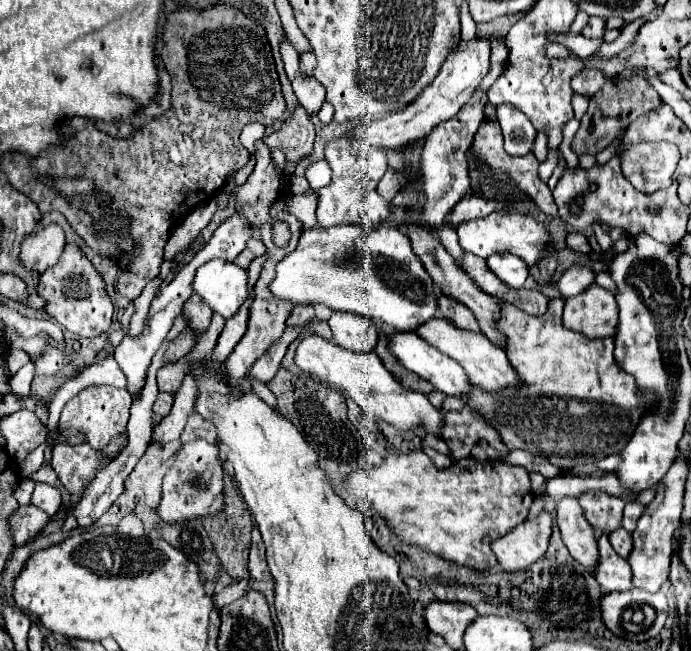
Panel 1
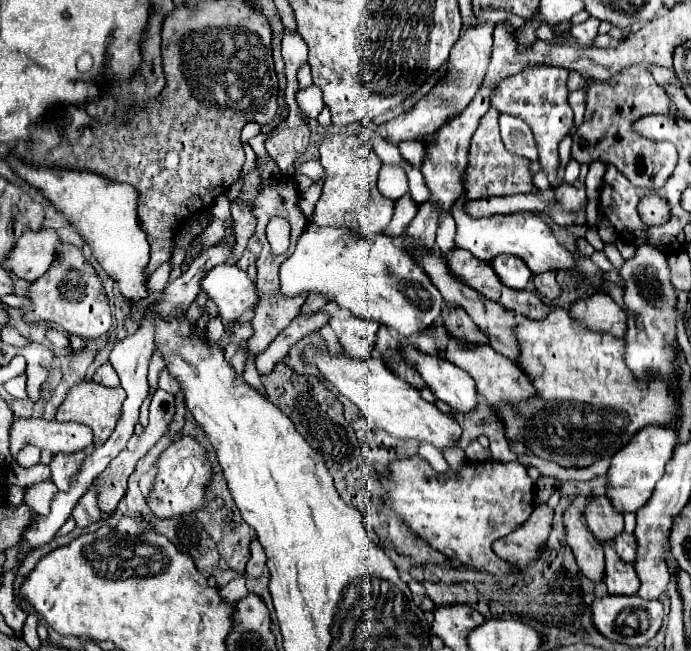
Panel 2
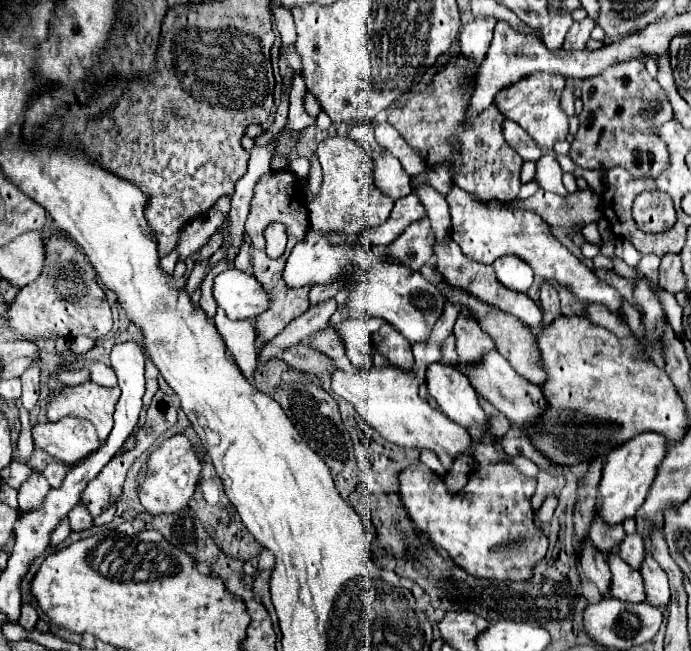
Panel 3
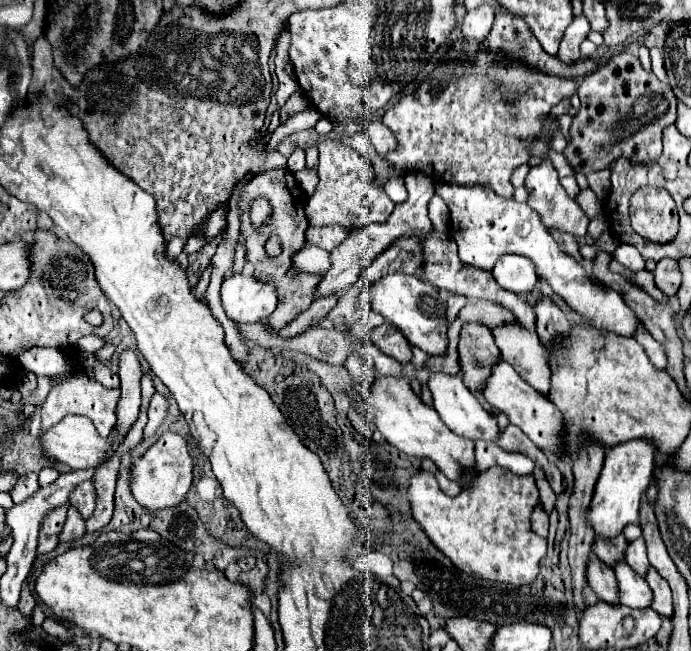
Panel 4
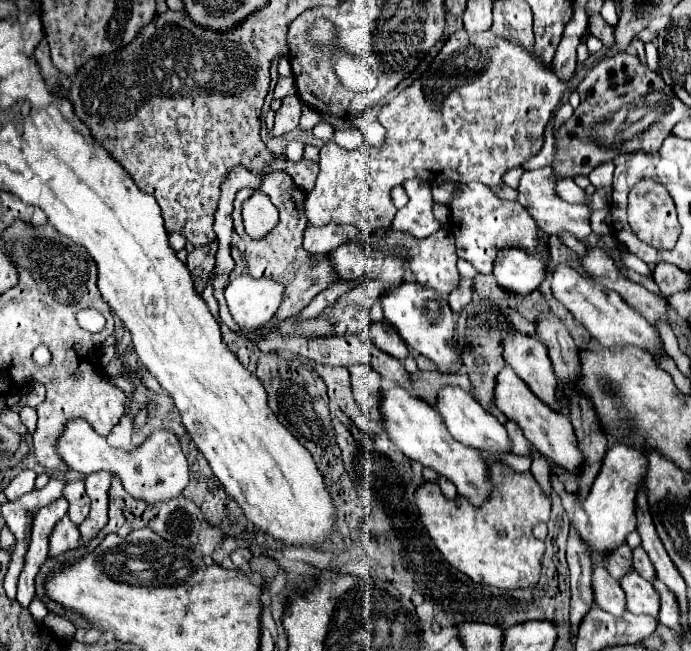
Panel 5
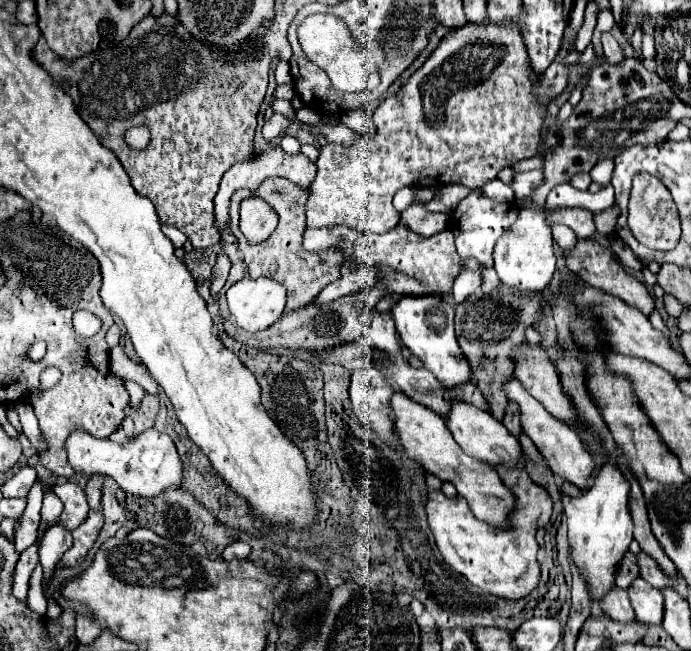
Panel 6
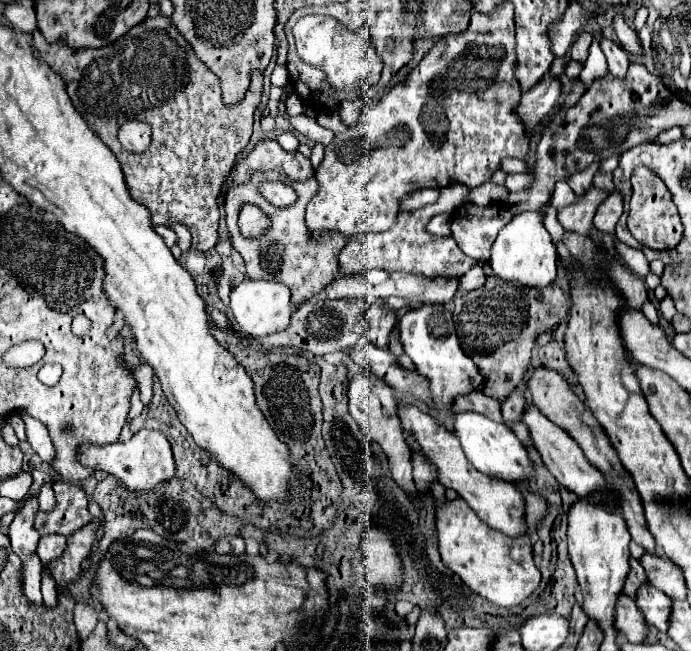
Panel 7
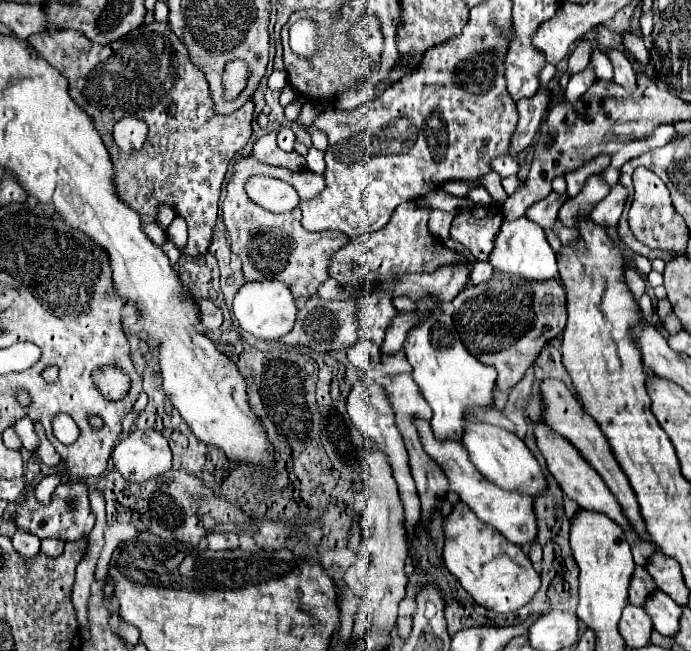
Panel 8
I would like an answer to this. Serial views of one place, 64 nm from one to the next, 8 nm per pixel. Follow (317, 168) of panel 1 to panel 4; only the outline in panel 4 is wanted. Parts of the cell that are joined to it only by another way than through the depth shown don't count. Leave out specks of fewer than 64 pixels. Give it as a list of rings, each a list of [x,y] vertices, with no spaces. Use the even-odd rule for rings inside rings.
[[[296,148],[296,150],[292,152],[292,156],[288,158],[288,168],[290,168],[292,172],[300,172],[300,170],[304,170],[304,168],[306,168],[304,152],[302,152],[300,148]]]

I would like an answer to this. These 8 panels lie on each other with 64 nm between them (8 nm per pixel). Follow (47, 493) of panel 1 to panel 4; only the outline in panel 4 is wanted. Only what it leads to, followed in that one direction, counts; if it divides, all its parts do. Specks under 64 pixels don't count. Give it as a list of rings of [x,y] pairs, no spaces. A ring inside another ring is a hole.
[[[26,472],[20,476],[20,480],[16,482],[16,488],[12,488],[12,500],[14,504],[22,504],[24,500],[28,500],[30,496],[34,496],[36,492],[40,490],[40,484],[38,484],[38,474],[34,472]]]

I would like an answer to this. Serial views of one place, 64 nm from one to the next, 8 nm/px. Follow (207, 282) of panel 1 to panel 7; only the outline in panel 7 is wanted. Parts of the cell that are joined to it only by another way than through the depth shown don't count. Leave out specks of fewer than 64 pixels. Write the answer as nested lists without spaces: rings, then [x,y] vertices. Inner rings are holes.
[[[246,278],[230,292],[230,310],[234,314],[236,324],[242,332],[250,336],[264,336],[278,330],[284,330],[290,322],[292,306],[290,306],[290,292],[284,284],[268,282],[268,280],[250,280]]]

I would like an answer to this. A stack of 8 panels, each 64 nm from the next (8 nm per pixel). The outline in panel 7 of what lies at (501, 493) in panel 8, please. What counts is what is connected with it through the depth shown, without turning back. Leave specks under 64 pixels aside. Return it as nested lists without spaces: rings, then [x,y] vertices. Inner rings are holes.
[[[398,404],[398,418],[402,422],[404,434],[412,436],[418,444],[420,444],[420,452],[426,456],[426,460],[436,468],[438,472],[438,480],[446,486],[446,488],[454,488],[466,502],[468,506],[476,512],[476,516],[488,524],[494,530],[500,530],[508,536],[520,536],[526,532],[524,528],[524,500],[522,494],[508,482],[492,478],[484,472],[480,472],[478,468],[472,466],[472,462],[464,456],[458,438],[446,430],[444,426],[436,424],[436,420],[422,412],[420,408],[412,406],[412,404]]]

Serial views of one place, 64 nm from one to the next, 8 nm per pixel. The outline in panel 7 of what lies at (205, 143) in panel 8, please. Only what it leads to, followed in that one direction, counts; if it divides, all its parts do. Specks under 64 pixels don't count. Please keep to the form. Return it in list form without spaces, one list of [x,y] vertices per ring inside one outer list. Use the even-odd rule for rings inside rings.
[[[160,14],[154,18],[146,18],[130,32],[126,32],[124,38],[98,50],[84,48],[72,52],[62,42],[48,44],[38,30],[34,30],[34,46],[46,60],[46,64],[58,76],[62,76],[76,110],[82,114],[88,126],[114,152],[126,176],[132,198],[148,204],[152,212],[152,222],[166,226],[184,224],[192,234],[192,250],[208,252],[218,240],[220,214],[216,198],[220,194],[224,176],[232,170],[236,156],[246,148],[252,136],[254,110],[260,102],[238,102],[232,106],[224,104],[220,96],[220,78],[202,60],[196,60],[194,50],[178,32],[174,22],[168,16]],[[128,120],[140,120],[152,126],[150,148],[142,154],[124,150],[118,140],[118,130]]]

